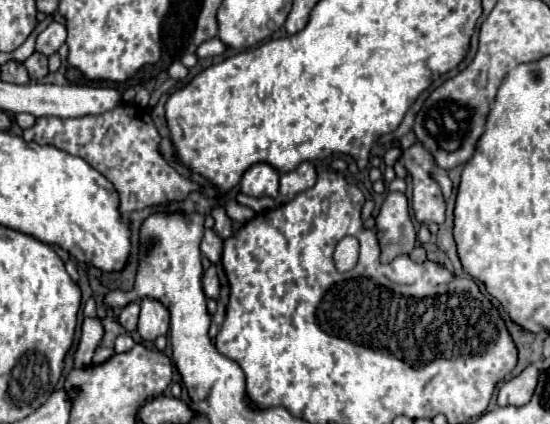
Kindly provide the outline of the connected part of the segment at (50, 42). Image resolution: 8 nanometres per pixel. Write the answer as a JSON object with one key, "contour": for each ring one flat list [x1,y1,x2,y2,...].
{"contour":[[52,21,36,39,36,51,50,57,60,49,60,45,66,41,66,27,62,23]]}

